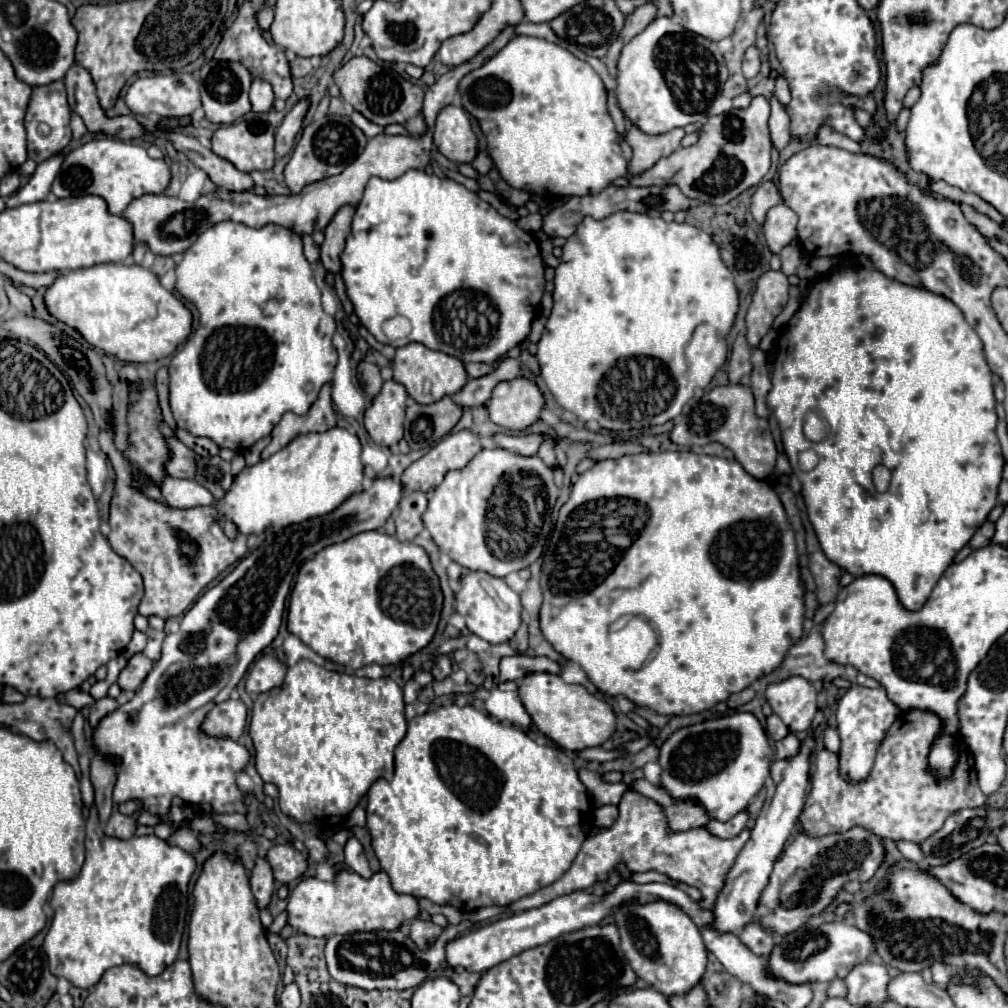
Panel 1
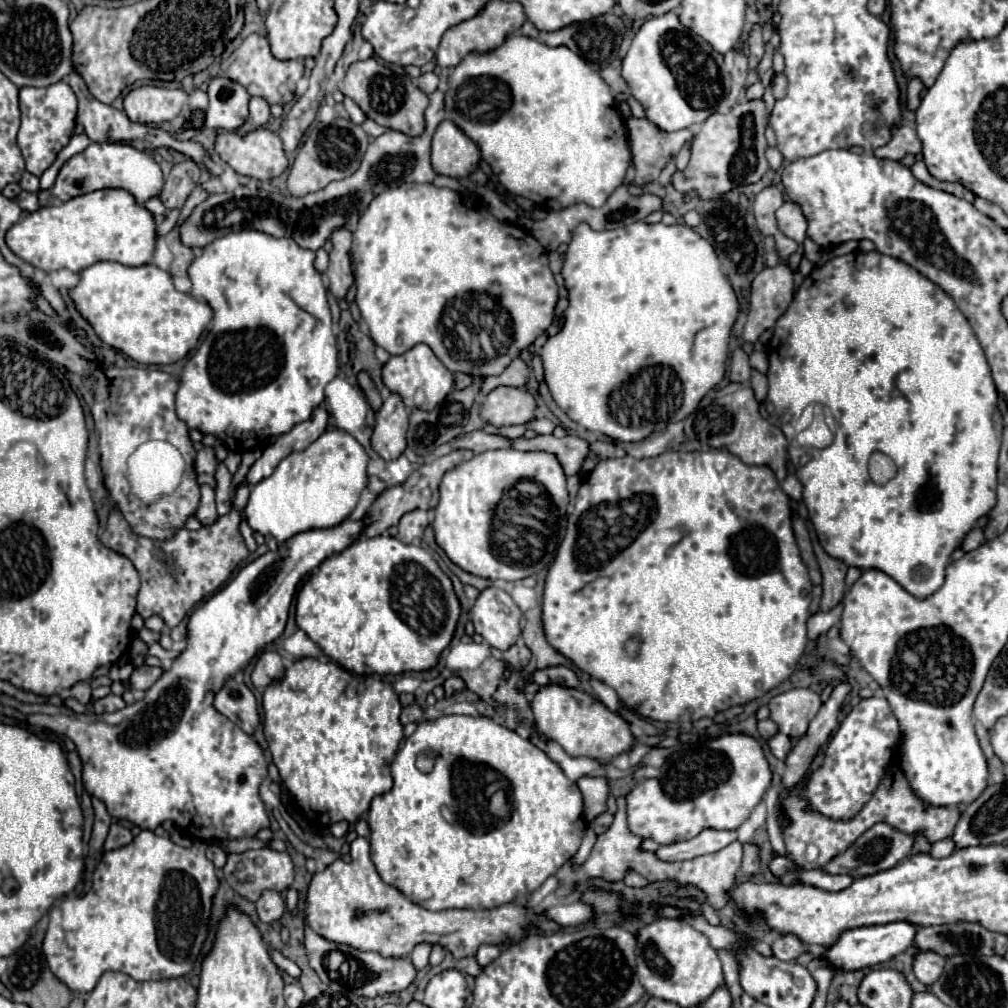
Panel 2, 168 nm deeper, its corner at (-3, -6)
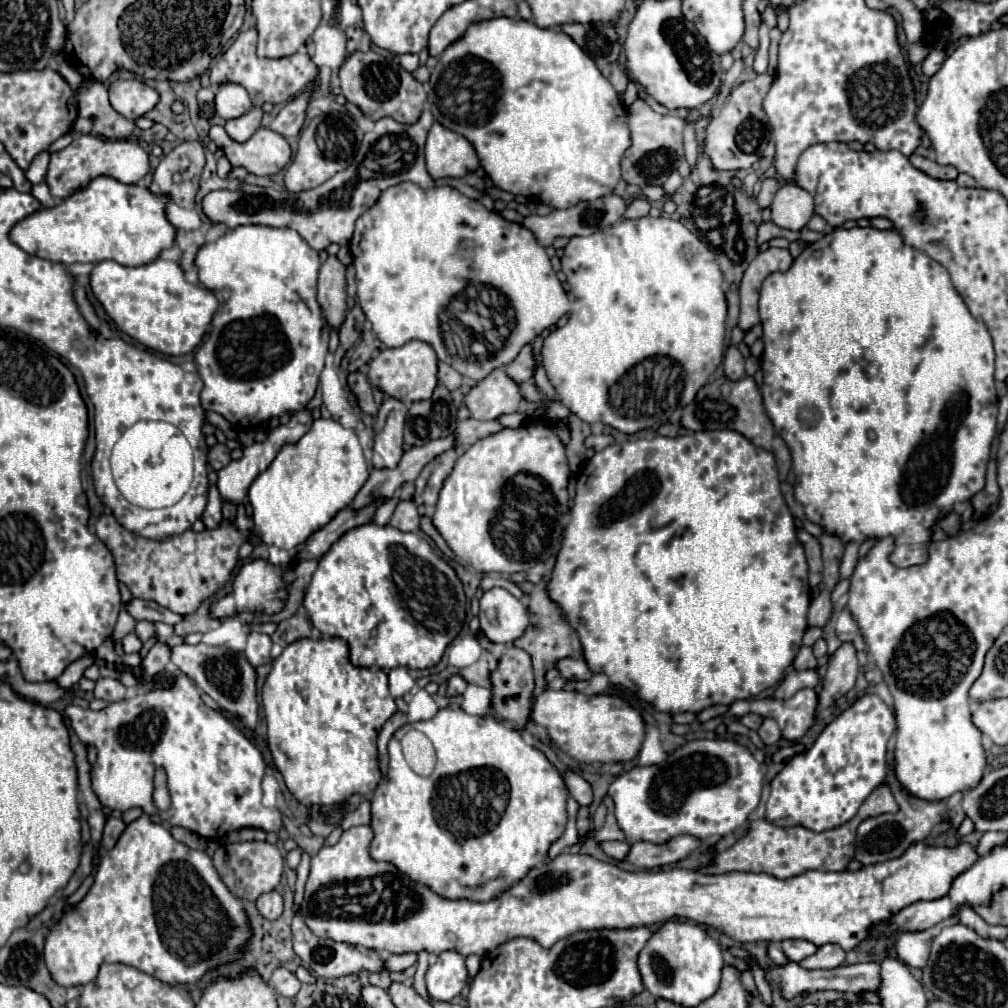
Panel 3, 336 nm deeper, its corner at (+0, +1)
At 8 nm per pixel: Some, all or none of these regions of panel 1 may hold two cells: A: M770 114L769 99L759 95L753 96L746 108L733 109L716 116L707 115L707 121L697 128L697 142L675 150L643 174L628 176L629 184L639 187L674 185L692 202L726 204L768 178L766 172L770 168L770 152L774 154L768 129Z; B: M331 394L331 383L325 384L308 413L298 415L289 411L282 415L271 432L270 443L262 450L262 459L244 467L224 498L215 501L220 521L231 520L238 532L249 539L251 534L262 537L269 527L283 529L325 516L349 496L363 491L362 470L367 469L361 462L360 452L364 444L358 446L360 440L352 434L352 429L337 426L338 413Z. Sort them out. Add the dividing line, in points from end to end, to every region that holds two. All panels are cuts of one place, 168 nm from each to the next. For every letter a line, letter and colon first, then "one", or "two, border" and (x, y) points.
A: one
B: two, border (336, 425), (323, 431), (302, 433), (273, 454), (262, 459)

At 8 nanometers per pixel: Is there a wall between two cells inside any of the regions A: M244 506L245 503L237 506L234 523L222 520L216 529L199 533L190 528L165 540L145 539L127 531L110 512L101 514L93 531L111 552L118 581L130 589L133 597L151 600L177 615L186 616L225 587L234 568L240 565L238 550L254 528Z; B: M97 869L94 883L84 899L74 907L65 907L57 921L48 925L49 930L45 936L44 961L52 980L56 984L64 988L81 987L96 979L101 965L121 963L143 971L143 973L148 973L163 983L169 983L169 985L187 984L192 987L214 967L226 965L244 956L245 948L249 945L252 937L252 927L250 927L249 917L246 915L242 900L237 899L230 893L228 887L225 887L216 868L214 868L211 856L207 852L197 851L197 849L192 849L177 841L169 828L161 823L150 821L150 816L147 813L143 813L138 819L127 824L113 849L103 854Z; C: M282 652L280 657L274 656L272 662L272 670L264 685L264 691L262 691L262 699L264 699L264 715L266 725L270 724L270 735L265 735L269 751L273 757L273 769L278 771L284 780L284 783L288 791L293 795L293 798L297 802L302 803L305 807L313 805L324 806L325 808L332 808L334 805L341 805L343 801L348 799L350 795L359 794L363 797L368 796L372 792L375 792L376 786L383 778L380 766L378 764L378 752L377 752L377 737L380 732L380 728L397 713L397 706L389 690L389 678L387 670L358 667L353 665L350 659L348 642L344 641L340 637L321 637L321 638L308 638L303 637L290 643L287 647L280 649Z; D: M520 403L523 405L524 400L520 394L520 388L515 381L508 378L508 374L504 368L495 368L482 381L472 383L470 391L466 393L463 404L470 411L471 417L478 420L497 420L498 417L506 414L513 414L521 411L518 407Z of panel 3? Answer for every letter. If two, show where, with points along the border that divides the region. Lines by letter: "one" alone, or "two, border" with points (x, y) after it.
A: one
B: one
C: one
D: one

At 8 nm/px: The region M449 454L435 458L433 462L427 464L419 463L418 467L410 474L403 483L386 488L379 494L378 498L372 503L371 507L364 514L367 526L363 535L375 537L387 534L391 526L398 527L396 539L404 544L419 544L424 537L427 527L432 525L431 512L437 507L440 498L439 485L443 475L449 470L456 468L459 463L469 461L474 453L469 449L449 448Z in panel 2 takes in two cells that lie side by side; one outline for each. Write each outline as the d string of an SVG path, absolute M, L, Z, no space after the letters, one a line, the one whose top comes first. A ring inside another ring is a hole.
M449 448L449 454L435 458L433 462L427 464L419 463L418 467L410 474L403 483L396 486L386 488L379 494L378 498L372 503L371 507L364 514L367 526L363 531L363 535L367 537L375 537L387 534L388 528L397 526L402 516L406 512L412 512L415 509L425 511L434 511L440 498L439 485L443 475L449 470L456 468L459 463L469 461L473 458L474 453L469 449L452 449Z
M421 509L406 512L398 522L398 534L396 539L404 544L419 544L424 537L427 527L432 525L432 515L430 511Z

